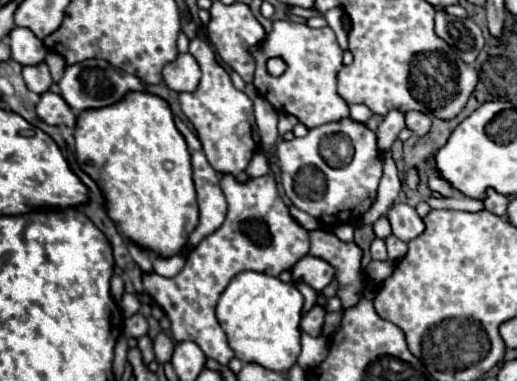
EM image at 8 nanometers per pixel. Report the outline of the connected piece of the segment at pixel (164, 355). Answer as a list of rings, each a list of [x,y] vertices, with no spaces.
[[[160,333],[160,335],[154,339],[154,353],[156,353],[158,363],[170,361],[170,359],[172,359],[172,351],[174,351],[174,341],[172,341],[168,335]]]

